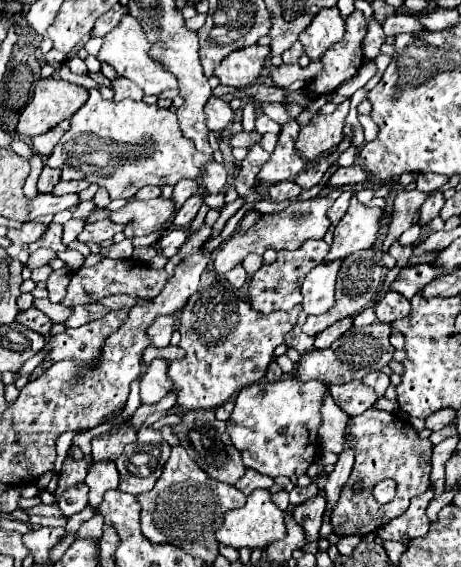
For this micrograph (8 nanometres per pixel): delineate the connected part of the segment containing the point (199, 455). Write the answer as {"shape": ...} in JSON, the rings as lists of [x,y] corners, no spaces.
{"shape":[[[195,410],[195,412],[185,412],[181,416],[181,422],[179,424],[171,424],[173,428],[173,434],[179,436],[179,444],[187,450],[187,454],[211,476],[211,478],[217,478],[221,482],[227,482],[227,484],[235,484],[243,472],[245,472],[245,466],[243,466],[243,460],[241,460],[241,454],[239,450],[231,444],[229,436],[227,436],[227,430],[225,430],[225,422],[219,422],[215,418],[215,412],[213,410]]]}

